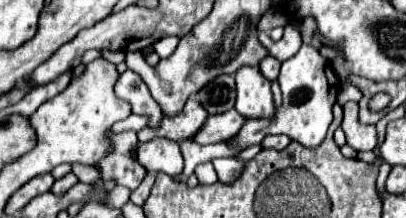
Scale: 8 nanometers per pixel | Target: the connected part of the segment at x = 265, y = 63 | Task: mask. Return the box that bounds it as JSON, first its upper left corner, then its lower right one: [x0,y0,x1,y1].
[259,57,281,81]

